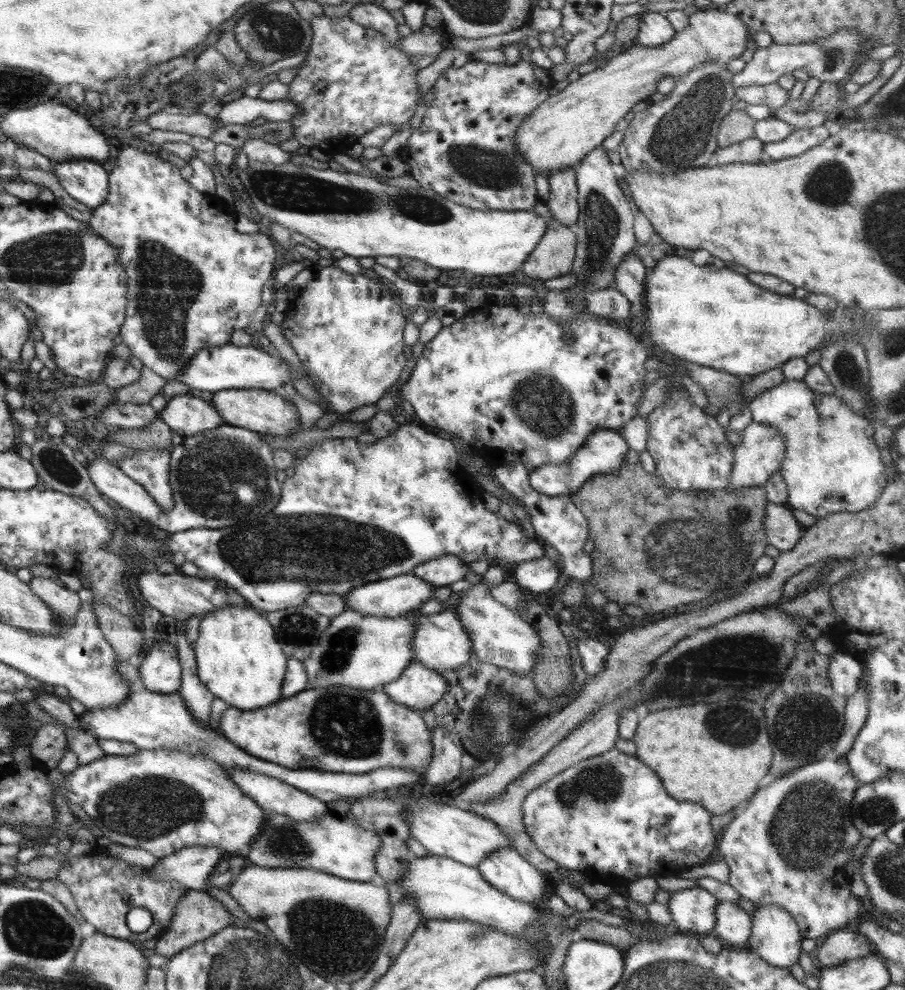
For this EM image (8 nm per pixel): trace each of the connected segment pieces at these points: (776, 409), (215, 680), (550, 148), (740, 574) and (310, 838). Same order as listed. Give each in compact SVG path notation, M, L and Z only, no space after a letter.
M785 380L768 390L760 393L750 403L747 404L752 412L752 422L769 424L774 428L777 428L785 436L786 452L784 460L781 462L779 474L787 484L788 500L794 509L802 509L808 514L814 515L816 518L821 519L828 515L833 515L839 512L858 512L864 509L868 509L871 504L882 494L882 491L886 488L887 482L885 477L885 470L887 470L882 458L880 458L880 449L874 443L874 427L872 422L868 418L855 413L850 407L845 406L836 394L828 395L822 394L812 390L803 380Z
M222 605L201 618L196 637L197 674L214 697L242 710L256 710L282 700L289 658L264 613L250 606Z
M723 8L690 10L686 28L675 31L668 42L655 47L632 42L624 53L613 56L604 68L580 75L562 91L553 91L548 100L520 123L513 146L533 166L535 174L548 172L550 176L551 172L566 167L576 168L591 150L616 131L616 124L629 110L657 92L657 82L663 76L679 78L709 60L729 63L747 49L746 42L752 35L741 18Z
M632 449L625 454L624 460L618 465L616 470L606 472L602 476L592 476L576 492L569 495L572 502L582 511L582 514L588 521L589 538L594 542L594 549L590 554L593 562L591 584L596 590L600 590L609 601L615 602L621 609L623 606L628 606L628 604L634 604L638 608L645 610L648 615L653 615L667 608L696 602L713 592L719 591L719 599L715 598L717 601L733 598L749 585L754 563L764 555L764 550L766 550L766 546L769 544L762 521L765 517L765 506L768 504L767 492L763 486L742 487L733 491L723 489L718 489L717 491L678 490L664 484L655 474L646 472L642 463L640 463L639 454Z
M265 812L268 818L244 854L252 864L272 868L312 868L354 881L370 880L377 873L374 857L381 840L374 831L350 824L332 812L316 821L294 821L284 814Z

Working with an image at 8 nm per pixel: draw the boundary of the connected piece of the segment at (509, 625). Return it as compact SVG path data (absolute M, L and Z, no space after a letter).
M490 564L482 578L482 581L471 584L467 590L460 591L460 597L451 610L459 616L463 631L471 640L476 660L509 669L522 676L530 676L537 661L537 650L541 647L540 639L530 624L492 596L490 589L504 581L502 569Z

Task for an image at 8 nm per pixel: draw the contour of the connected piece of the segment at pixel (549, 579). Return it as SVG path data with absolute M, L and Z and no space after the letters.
M548 557L534 558L515 565L515 582L530 592L547 592L557 585L561 571L560 564Z

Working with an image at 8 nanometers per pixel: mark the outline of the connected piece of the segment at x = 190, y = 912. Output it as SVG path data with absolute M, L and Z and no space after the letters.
M186 889L179 901L175 904L175 909L170 924L165 931L155 939L156 954L174 957L178 952L188 948L197 942L210 938L213 934L220 932L223 928L232 925L232 913L211 895L196 889Z

